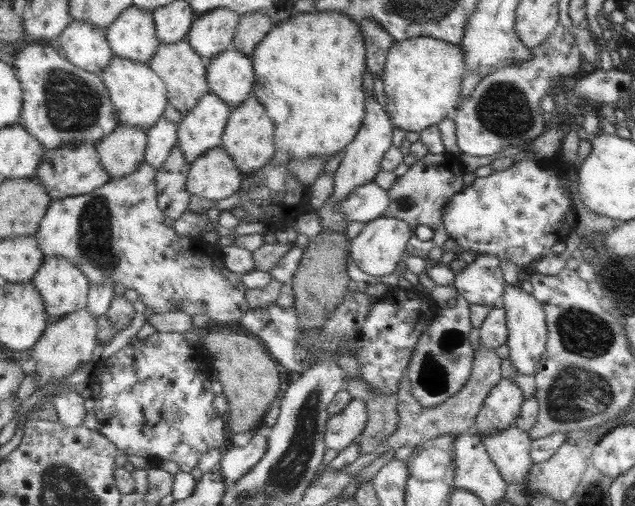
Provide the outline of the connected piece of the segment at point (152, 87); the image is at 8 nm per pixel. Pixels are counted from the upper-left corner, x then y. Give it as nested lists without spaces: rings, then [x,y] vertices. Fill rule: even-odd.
[[[115,55],[101,76],[109,87],[111,100],[121,117],[120,124],[136,126],[148,131],[164,115],[168,107],[169,91],[159,73],[148,64]]]

